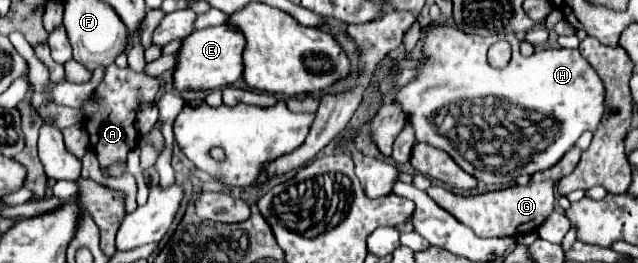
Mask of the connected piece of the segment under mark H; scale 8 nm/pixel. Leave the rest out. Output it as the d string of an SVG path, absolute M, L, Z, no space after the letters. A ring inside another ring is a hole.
M441 24L431 26L423 38L423 58L425 60L419 66L417 76L395 92L393 102L399 104L401 110L409 116L409 124L415 130L417 142L427 142L439 150L447 150L447 154L451 154L451 158L455 158L455 162L459 162L459 166L463 166L463 170L467 170L467 174L475 176L479 182L507 186L507 184L513 184L513 178L517 178L519 174L531 176L539 170L551 168L577 142L577 138L585 130L595 132L595 128L599 126L601 116L603 116L605 90L603 90L603 82L599 80L595 70L589 66L589 62L579 54L579 50L545 48L545 50L539 50L533 56L525 58L519 52L519 40L515 34L501 34L501 40L509 40L513 46L515 66L507 66L503 70L491 68L487 64L487 48L497 40L499 40L497 34L483 38L483 36L463 34L463 30L457 30L453 26L441 26ZM497 102L507 102L507 106L517 112L511 118L531 118L531 150L529 148L525 150L525 146L529 146L529 144L525 144L521 140L517 142L517 138L513 140L509 130L505 130L503 124L511 124L507 120L509 114L503 116ZM531 110L539 112L541 116L547 114L547 118L545 116L541 118L541 126L543 126L541 130L537 124L533 124L535 112L531 112Z

